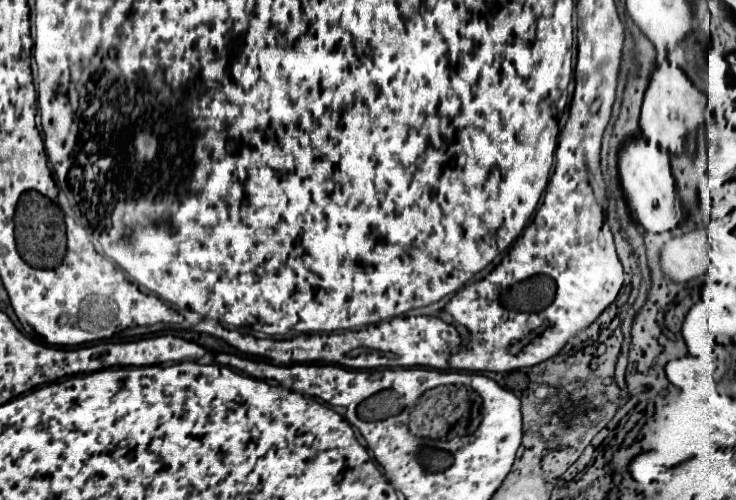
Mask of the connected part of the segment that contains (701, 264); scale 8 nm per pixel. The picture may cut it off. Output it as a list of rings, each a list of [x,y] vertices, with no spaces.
[[[694,230],[670,240],[660,252],[660,266],[672,282],[688,282],[706,274],[708,242],[706,230]]]

